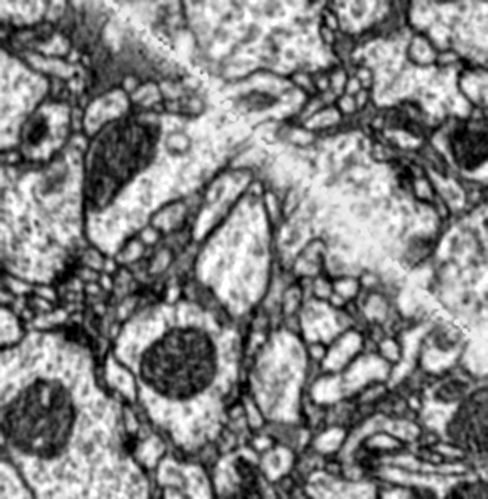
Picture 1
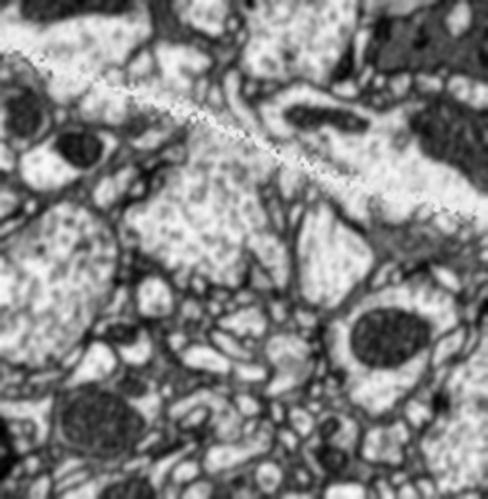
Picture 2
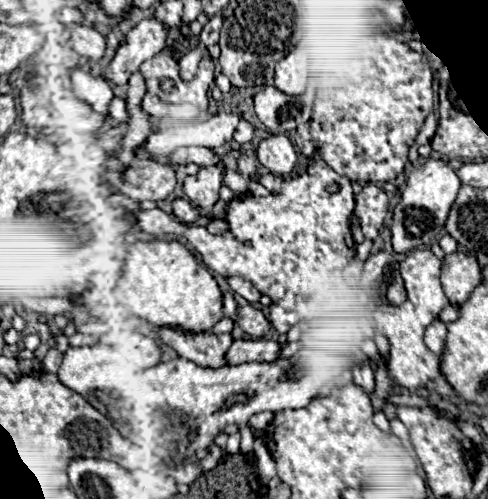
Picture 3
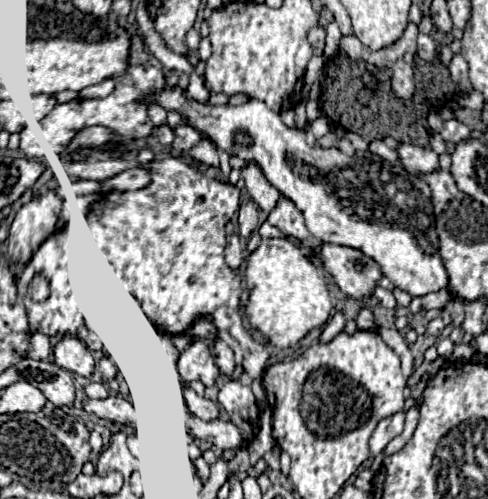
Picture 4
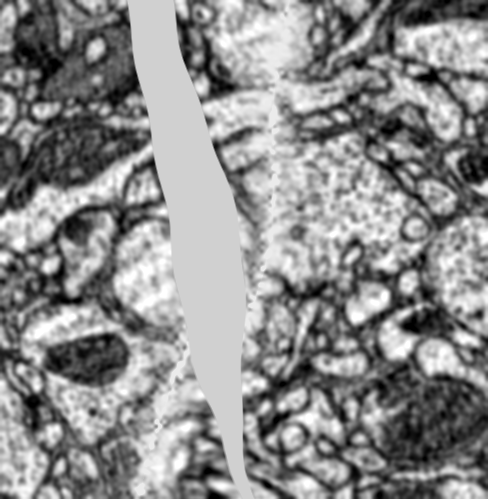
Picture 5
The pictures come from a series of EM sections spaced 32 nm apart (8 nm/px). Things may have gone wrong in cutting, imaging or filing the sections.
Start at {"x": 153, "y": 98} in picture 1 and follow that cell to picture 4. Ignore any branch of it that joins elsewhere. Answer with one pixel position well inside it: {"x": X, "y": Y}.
{"x": 383, "y": 152}

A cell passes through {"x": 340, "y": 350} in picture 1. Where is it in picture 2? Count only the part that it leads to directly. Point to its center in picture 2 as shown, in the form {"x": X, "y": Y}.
{"x": 224, "y": 342}

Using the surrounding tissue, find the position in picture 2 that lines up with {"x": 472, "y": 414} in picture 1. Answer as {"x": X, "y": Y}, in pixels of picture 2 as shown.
{"x": 116, "y": 414}

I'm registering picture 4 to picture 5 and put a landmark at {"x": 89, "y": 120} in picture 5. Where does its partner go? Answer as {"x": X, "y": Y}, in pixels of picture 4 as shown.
{"x": 363, "y": 159}

